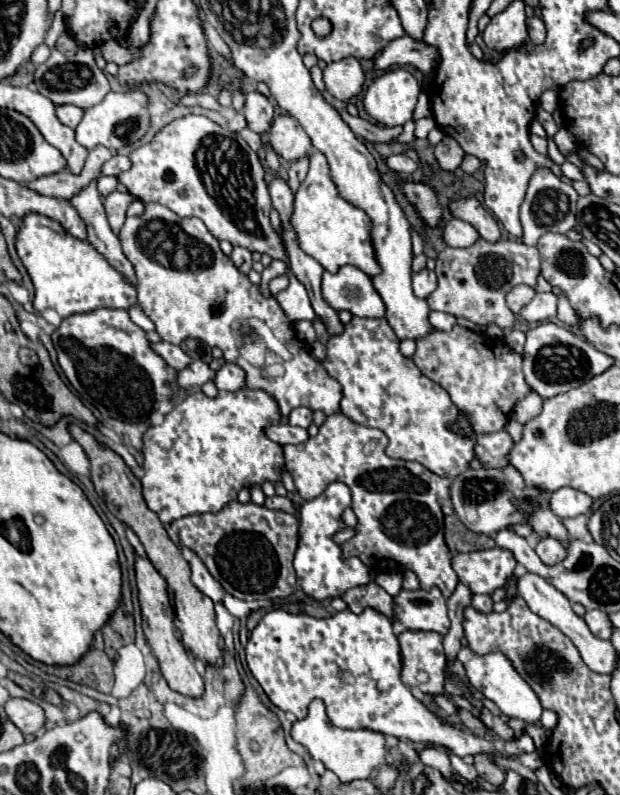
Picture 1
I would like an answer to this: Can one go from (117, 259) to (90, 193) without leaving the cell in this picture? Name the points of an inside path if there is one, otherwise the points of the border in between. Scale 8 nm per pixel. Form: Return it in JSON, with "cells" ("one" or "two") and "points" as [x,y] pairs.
{"cells":"one","points":[[98,225]]}

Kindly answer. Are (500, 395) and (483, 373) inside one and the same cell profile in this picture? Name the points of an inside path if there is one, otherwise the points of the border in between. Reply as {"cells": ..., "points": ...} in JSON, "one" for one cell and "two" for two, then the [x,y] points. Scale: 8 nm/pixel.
{"cells":"one","points":[[492,386]]}

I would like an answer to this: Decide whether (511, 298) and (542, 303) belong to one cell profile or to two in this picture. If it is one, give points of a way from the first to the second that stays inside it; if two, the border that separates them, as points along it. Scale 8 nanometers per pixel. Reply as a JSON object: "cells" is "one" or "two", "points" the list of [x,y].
{"cells":"two","points":[[518,315],[520,314],[520,311],[526,305],[528,305],[530,301],[532,301],[532,299],[536,296],[537,293]]}

